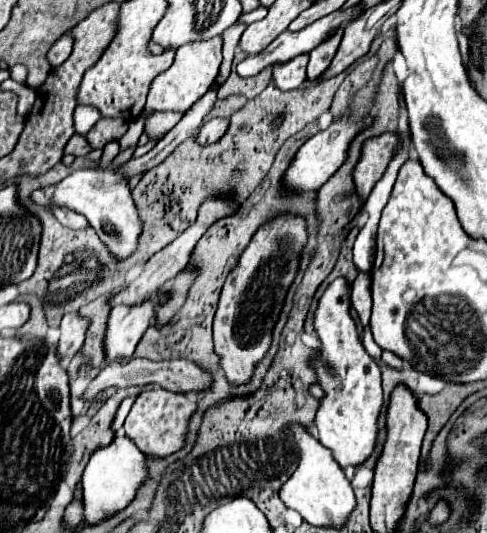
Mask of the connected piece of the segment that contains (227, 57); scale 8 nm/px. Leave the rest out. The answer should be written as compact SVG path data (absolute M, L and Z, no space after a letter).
M232 25L230 29L226 29L226 33L222 33L222 39L224 39L224 61L220 65L222 69L222 77L220 79L220 85L224 83L224 79L228 79L228 73L230 73L230 65L232 65L232 59L234 59L234 51L238 47L238 41L240 41L240 35L242 35L242 25Z

